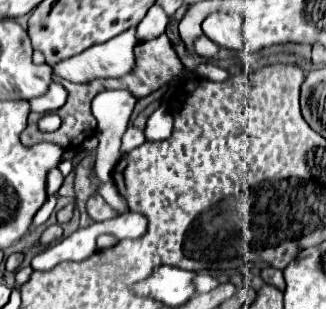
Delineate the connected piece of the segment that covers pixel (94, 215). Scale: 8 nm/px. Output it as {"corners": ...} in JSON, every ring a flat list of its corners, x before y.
{"corners":[[97,191,94,192,87,202,87,212,95,222,105,221,118,216]]}

